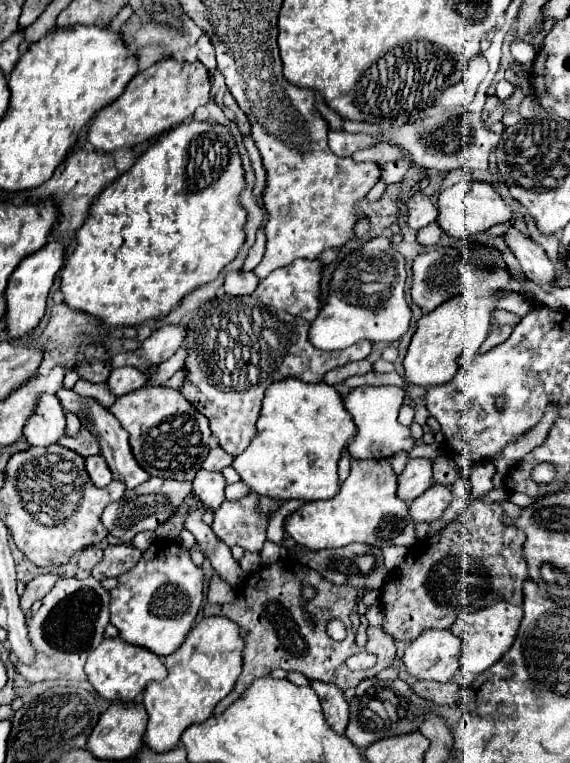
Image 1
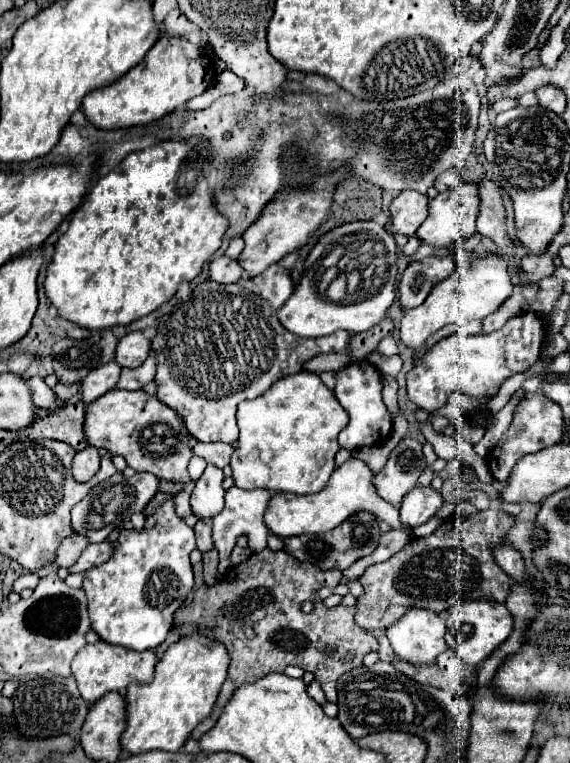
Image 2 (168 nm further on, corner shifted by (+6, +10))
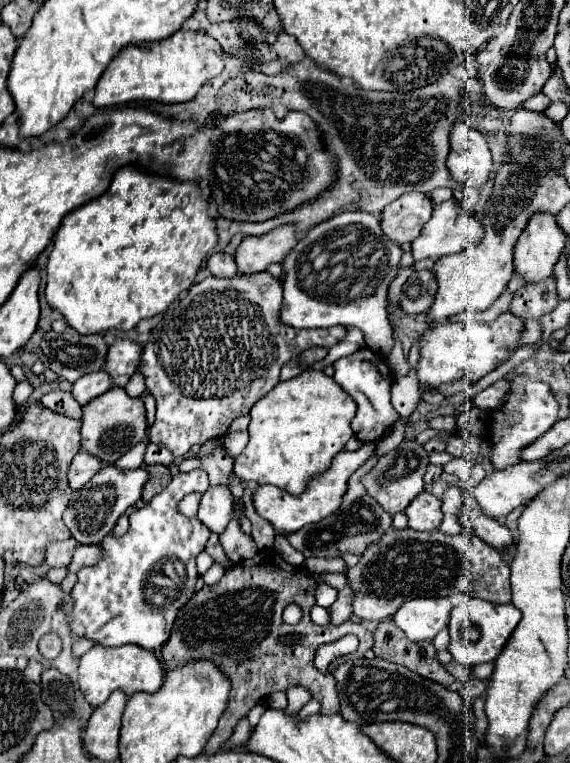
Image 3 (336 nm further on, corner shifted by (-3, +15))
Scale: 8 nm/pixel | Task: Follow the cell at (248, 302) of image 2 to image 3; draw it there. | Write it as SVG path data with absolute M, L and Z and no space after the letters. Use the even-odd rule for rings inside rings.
M266 271L264 273L256 273L256 275L236 275L232 279L218 279L218 277L206 277L204 281L192 285L188 289L186 295L182 295L180 301L176 301L174 305L168 307L168 311L164 313L162 321L150 331L150 337L148 341L144 343L142 347L142 357L140 357L140 365L138 365L138 371L144 375L144 383L146 383L146 389L148 393L156 399L156 421L152 425L152 431L150 431L150 441L152 443L158 443L158 445L164 445L168 447L176 457L178 455L184 455L192 449L192 445L202 445L206 443L208 439L218 439L218 437L224 437L230 429L230 423L232 419L240 417L240 415L248 415L250 413L250 407L260 399L264 397L276 383L278 383L278 373L282 369L282 365L290 359L296 359L302 351L310 349L310 347L326 347L330 349L332 345L336 345L338 341L344 339L346 335L346 327L328 327L328 329L312 329L312 331L306 331L306 329L292 329L292 327L286 327L278 321L278 309L282 305L282 283L280 279L268 275Z

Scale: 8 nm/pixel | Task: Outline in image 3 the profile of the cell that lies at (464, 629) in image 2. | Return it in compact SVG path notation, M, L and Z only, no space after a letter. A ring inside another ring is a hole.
M468 597L466 601L462 601L460 605L456 605L452 609L448 651L452 653L454 661L468 665L468 667L494 661L500 655L500 651L506 645L512 631L516 629L518 621L520 621L520 611L512 603L498 605L498 603L490 603L484 599Z

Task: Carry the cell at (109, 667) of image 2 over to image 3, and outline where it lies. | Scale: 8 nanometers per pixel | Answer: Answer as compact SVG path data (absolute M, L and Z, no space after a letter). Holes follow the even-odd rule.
M94 645L88 653L80 657L80 667L78 667L78 685L84 695L84 699L92 707L100 707L108 695L116 689L124 691L128 697L144 691L144 693L156 693L158 687L162 685L164 679L164 669L156 653L140 649L136 645L124 645L124 647L102 647Z

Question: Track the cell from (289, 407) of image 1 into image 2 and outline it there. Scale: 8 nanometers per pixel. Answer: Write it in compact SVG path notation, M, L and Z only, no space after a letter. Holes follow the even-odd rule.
M303 370L281 378L267 394L243 400L237 410L237 424L241 434L231 456L237 488L315 494L327 486L335 470L337 434L349 424L349 414L317 374Z

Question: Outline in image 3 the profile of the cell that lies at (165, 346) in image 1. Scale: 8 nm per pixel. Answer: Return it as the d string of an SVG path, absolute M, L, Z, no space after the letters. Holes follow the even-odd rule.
M118 339L110 345L104 371L112 377L114 387L122 387L122 389L126 387L128 379L136 373L140 355L142 355L142 345L138 341Z

